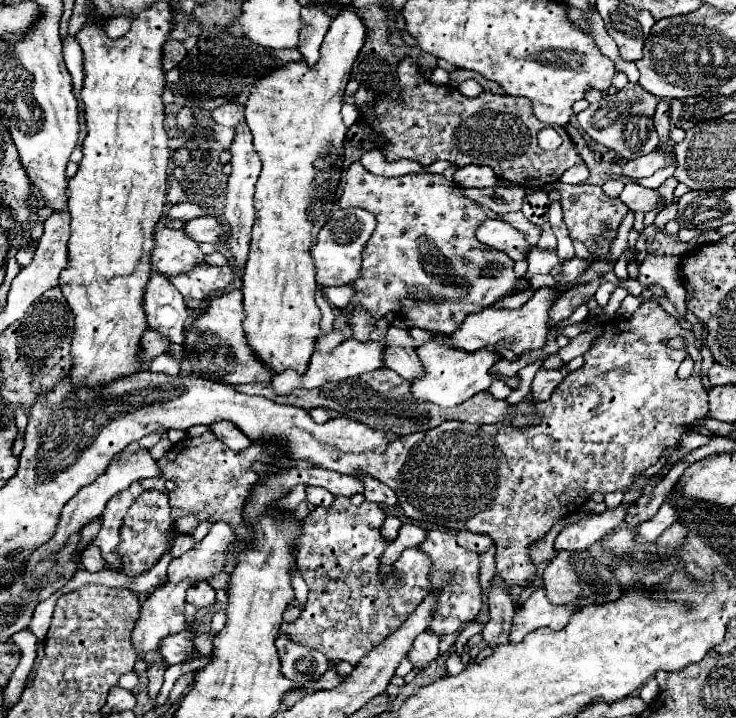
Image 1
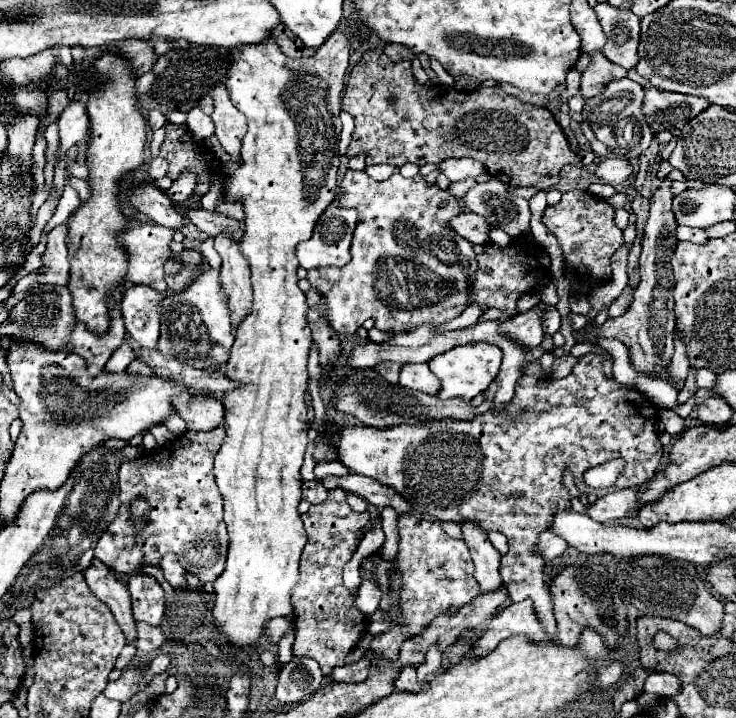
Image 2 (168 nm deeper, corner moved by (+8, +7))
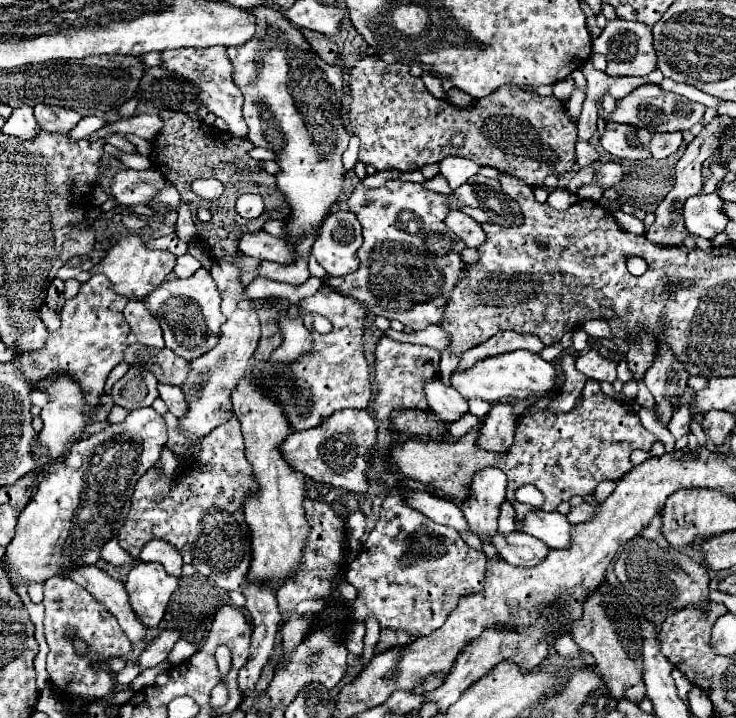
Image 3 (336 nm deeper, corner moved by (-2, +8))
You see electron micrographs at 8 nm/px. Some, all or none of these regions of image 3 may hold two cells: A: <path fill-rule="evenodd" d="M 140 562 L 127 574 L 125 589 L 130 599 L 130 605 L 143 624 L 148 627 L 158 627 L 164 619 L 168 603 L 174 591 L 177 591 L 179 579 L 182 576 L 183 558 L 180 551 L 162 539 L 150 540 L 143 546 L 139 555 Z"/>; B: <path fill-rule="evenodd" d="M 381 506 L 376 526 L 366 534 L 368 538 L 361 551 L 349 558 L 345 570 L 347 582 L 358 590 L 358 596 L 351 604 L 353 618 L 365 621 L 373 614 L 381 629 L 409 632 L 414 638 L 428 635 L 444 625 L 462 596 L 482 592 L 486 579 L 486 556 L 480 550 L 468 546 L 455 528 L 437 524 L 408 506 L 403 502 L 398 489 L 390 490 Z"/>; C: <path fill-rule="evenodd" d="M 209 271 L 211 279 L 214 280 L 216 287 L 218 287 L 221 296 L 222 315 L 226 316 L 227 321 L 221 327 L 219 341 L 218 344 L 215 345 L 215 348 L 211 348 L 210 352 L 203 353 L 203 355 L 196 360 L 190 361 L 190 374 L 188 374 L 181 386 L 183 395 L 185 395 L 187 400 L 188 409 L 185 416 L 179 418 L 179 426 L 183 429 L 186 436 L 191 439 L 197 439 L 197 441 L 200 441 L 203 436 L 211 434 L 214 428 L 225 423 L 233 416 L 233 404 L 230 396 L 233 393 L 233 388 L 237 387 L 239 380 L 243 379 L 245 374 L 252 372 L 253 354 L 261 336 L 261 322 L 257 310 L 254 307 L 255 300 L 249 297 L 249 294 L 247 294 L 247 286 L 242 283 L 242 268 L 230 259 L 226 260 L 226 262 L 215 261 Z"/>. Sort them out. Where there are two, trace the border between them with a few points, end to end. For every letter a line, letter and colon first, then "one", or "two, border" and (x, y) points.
A: two, border (140, 561), (157, 562), (167, 573), (179, 578)
B: one
C: one

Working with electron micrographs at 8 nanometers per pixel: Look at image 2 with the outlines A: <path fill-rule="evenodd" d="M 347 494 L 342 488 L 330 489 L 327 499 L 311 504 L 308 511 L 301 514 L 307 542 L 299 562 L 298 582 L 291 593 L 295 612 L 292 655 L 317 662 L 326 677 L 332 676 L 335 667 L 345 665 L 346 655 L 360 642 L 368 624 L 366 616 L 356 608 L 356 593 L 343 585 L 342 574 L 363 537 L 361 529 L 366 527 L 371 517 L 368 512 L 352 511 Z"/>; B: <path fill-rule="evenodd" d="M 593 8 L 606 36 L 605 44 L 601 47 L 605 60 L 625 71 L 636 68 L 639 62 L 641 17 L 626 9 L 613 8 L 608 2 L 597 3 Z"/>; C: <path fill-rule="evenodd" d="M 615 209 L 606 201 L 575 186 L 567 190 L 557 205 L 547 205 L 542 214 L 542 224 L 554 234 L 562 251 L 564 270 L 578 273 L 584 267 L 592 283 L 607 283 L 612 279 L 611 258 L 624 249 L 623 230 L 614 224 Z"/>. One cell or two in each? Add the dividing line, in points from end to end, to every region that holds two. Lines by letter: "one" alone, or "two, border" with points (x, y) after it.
A: one
B: one
C: one

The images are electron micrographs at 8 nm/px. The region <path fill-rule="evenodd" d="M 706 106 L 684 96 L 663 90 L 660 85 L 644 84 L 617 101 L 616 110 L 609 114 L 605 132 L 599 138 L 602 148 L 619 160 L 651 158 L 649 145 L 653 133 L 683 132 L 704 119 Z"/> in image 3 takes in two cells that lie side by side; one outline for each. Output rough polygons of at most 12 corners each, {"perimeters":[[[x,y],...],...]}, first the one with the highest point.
{"perimeters":[[[644,84],[617,101],[606,122],[683,132],[706,106]],[[607,122],[602,148],[619,160],[651,158],[653,132]]]}

